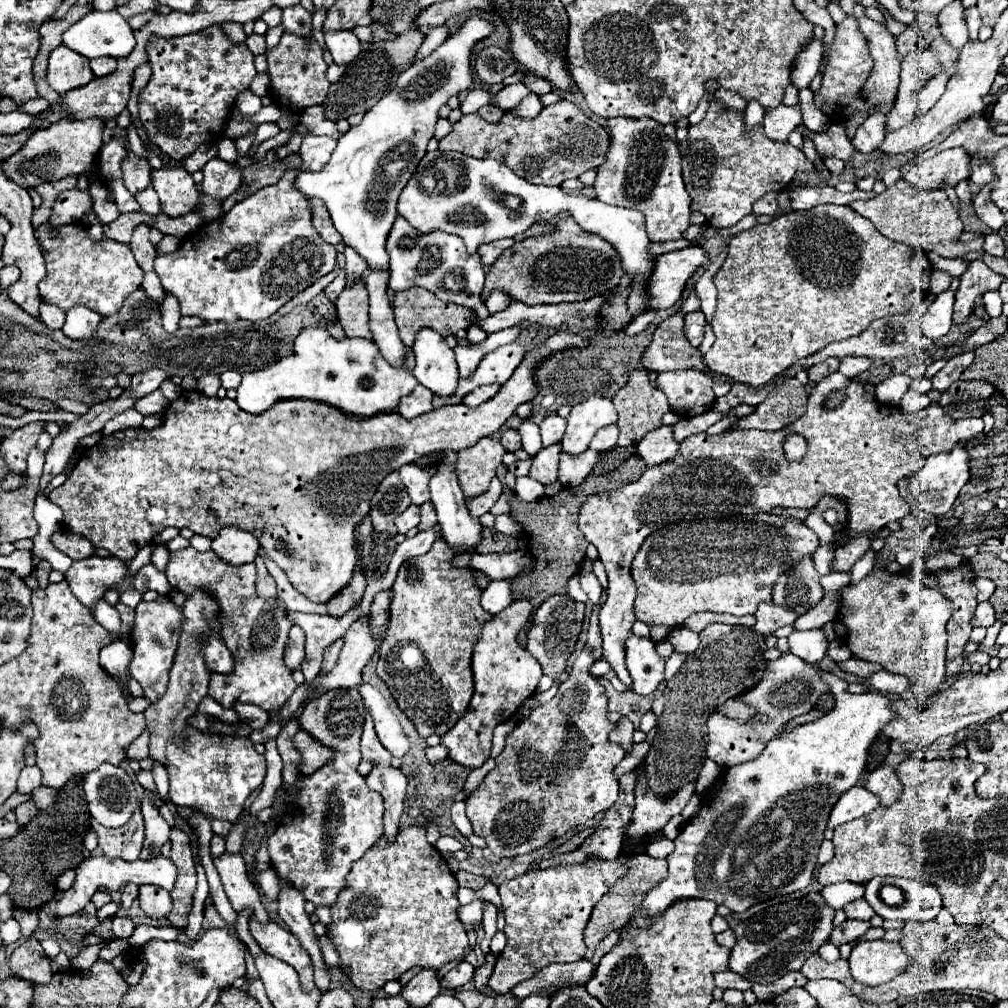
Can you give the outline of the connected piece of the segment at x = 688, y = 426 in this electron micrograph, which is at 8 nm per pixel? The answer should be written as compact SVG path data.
M714 409L712 411L706 411L698 417L684 417L680 419L676 425L672 425L672 433L674 433L674 439L678 443L682 443L686 437L690 435L696 435L696 433L702 433L706 431L710 425L714 425L718 419L722 419Z

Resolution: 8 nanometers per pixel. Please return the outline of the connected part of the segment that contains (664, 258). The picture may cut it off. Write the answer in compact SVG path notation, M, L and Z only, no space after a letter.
M698 245L660 255L660 259L656 259L656 267L648 283L648 309L668 309L676 305L682 299L688 279L696 273L698 267L706 263L710 263L710 257Z

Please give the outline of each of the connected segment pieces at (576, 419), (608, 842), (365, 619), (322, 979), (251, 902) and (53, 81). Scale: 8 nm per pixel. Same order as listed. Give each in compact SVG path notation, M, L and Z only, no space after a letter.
M590 397L572 407L568 427L562 439L562 449L576 455L588 449L588 443L600 427L616 423L618 413L610 397Z
M634 771L620 779L620 793L614 807L604 811L604 819L598 829L576 849L570 853L558 855L560 863L582 863L588 855L596 855L600 859L614 859L622 845L622 827L630 821L630 813L634 809Z
M362 615L360 619L356 619L356 623L352 623L352 627L344 635L344 647L342 647L336 667L332 669L332 673L328 673L320 679L318 677L314 679L310 695L312 695L312 691L326 693L330 689L356 687L362 681L362 677L360 677L362 667L368 663L368 659L374 655L374 651L380 647L384 637L386 637L386 631L382 631L382 635L378 635L378 639L374 639L374 635L370 635L370 615Z
M278 875L280 883L280 893L278 893L278 915L286 923L286 927L300 939L302 947L310 953L312 963L314 963L314 981L318 989L329 990L330 978L324 969L324 959L312 929L312 923L304 911L304 899L298 895L298 889L288 883L288 879L282 879Z
M222 853L218 859L214 859L214 865L220 873L220 879L224 883L226 895L234 911L250 911L250 919L258 919L258 923L268 923L268 913L260 901L260 891L250 881L242 855Z
M60 45L50 53L48 83L56 93L64 95L66 91L82 87L92 79L94 73L86 57L78 55L76 51L70 51L66 45Z

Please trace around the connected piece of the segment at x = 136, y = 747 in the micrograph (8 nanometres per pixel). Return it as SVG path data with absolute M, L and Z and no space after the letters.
M148 731L138 735L138 739L134 739L134 743L130 743L130 745L132 747L128 749L128 757L134 757L134 759L148 757Z

